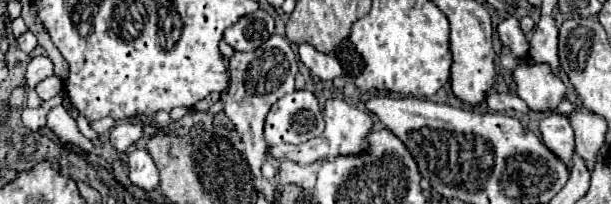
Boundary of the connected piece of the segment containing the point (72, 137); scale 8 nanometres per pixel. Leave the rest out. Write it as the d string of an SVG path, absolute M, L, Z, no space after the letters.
M63 105L55 106L50 110L46 126L61 138L63 144L75 144L81 150L93 148L93 142L87 140L85 136L81 136L76 120L71 117Z

